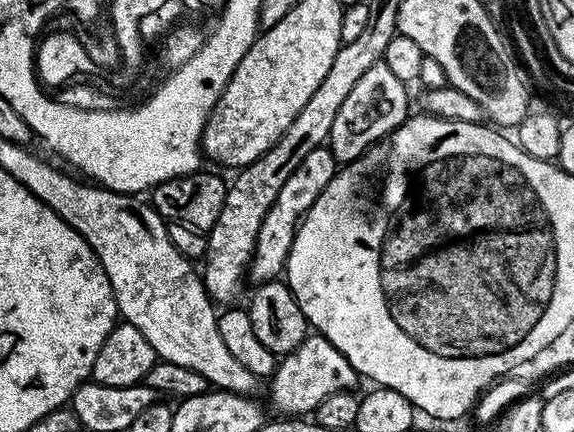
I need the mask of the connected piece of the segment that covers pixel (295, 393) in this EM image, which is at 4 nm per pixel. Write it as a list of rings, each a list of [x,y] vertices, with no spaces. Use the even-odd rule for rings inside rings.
[[[307,335],[296,350],[286,353],[277,361],[274,375],[269,377],[270,400],[279,408],[282,414],[310,414],[313,413],[326,396],[337,392],[348,392],[357,389],[360,377],[355,368],[350,365],[348,358],[332,346],[323,336]]]

